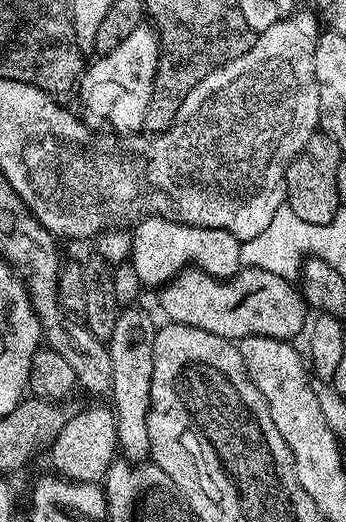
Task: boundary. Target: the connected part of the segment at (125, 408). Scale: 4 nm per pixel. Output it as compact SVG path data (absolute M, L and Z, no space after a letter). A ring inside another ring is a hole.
M140 308L120 310L118 320L114 324L114 332L106 345L112 365L110 406L116 416L118 450L128 462L144 464L149 461L148 453L154 450L154 444L150 440L148 419L153 409L150 400L150 384L154 376L154 340L158 326L157 323L152 323L142 311L136 309Z

